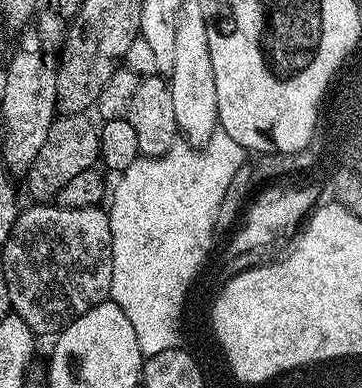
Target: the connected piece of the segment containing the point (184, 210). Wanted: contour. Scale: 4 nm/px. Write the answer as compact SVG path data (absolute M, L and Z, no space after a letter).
M215 129L210 139L202 147L192 147L185 141L175 142L167 152L160 156L154 158L140 157L117 176L118 184L115 187L113 184L112 194L108 199L108 204L110 203L108 214L110 228L112 229L112 285L110 286L109 298L116 305L120 305L120 309L124 309L128 321L132 321L132 329L136 329L136 341L140 344L142 356L149 357L156 353L164 353L164 349L179 346L178 322L182 319L182 302L187 301L191 286L196 280L194 278L197 277L198 270L201 269L202 262L205 261L206 254L209 253L210 246L214 243L214 237L216 237L214 227L220 201L223 200L224 193L227 192L228 185L231 184L232 177L236 174L236 169L245 164L247 159L248 152L245 147L240 146L236 141L232 141L232 137L228 137L228 133L224 133L221 129Z

